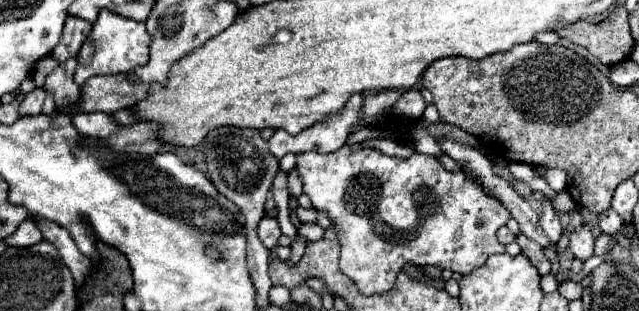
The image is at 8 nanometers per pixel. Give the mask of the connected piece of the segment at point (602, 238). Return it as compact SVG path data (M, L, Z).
M599 234L599 236L595 238L595 254L597 254L597 256L603 256L605 262L615 260L613 254L607 250L607 244L609 244L609 236L607 236L607 234Z

